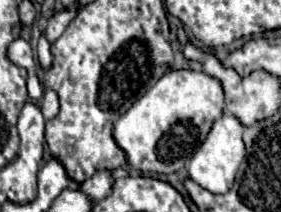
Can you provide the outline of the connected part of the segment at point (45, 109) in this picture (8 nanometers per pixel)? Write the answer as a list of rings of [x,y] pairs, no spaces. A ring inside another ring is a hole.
[[[46,90],[44,98],[42,98],[41,111],[46,120],[56,117],[60,110],[58,96],[54,90]]]

